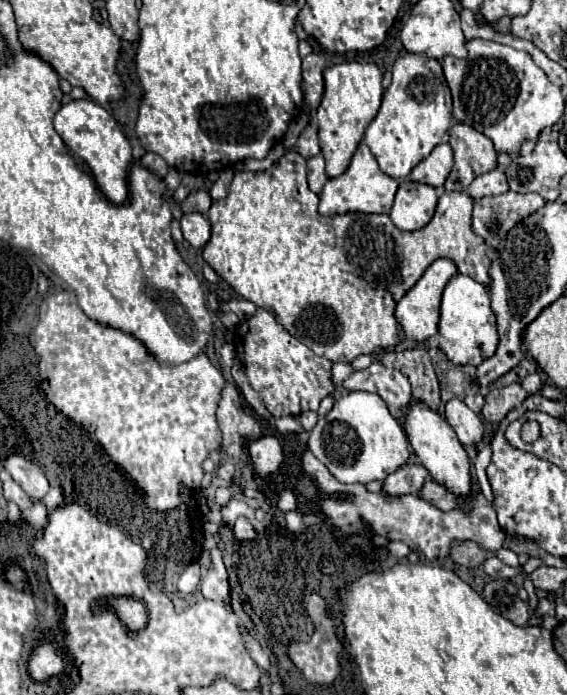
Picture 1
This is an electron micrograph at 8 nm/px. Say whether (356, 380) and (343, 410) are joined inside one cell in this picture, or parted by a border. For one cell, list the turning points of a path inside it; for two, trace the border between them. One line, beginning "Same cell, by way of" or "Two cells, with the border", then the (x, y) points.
Two cells, with the border (343, 392), (350, 391)

